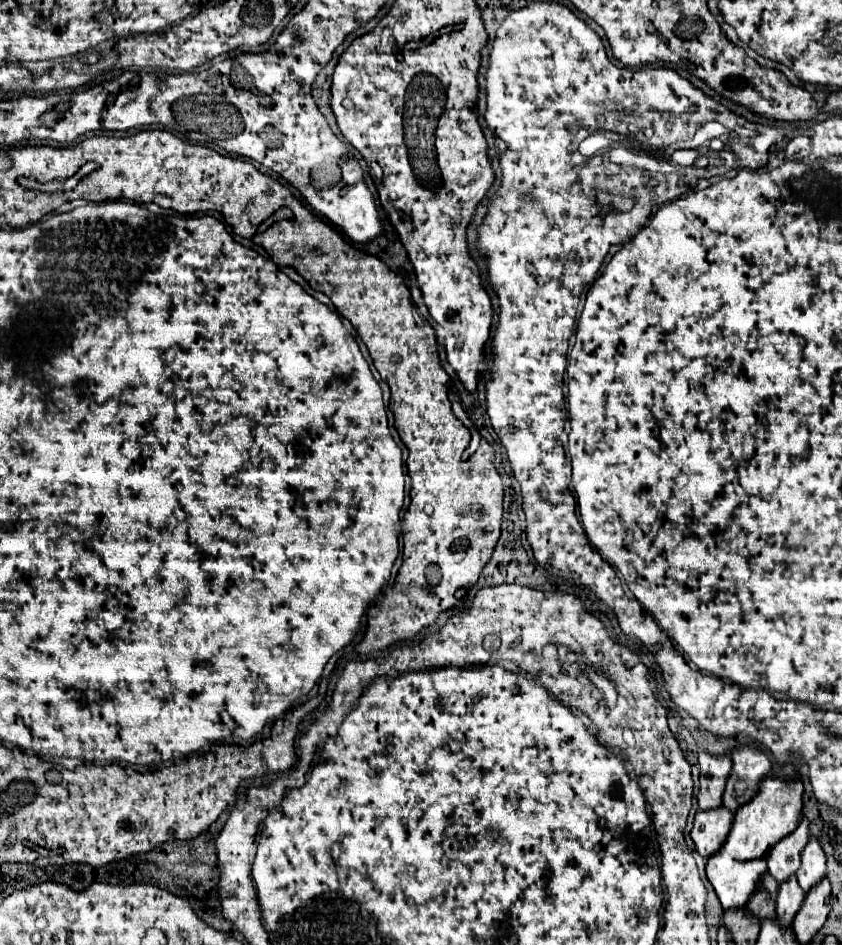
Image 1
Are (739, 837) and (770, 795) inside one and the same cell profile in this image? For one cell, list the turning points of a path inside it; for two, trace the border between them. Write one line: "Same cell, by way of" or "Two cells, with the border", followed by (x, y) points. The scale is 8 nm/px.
Same cell, by way of (763, 825)

